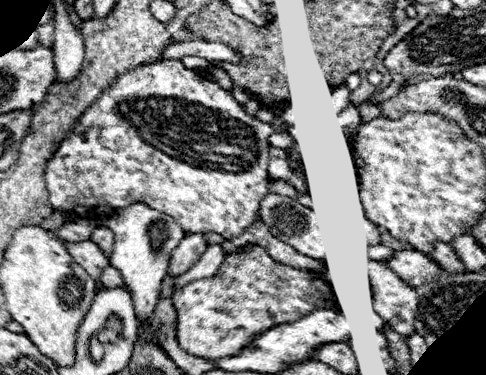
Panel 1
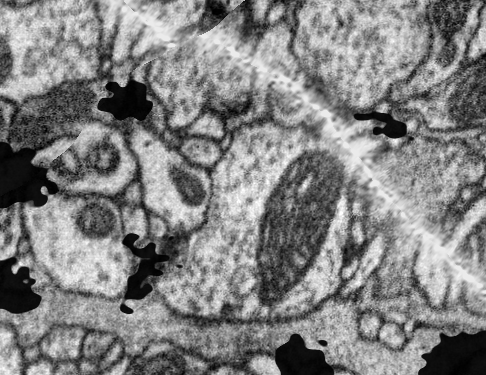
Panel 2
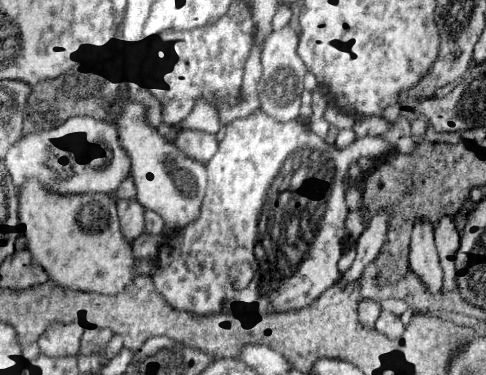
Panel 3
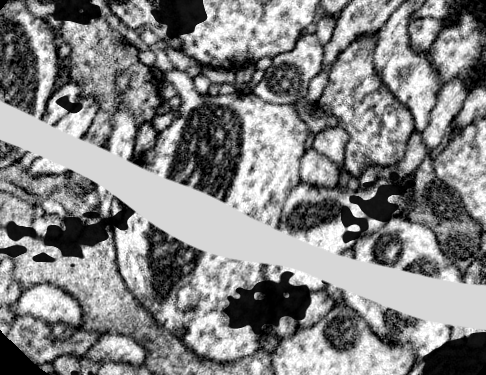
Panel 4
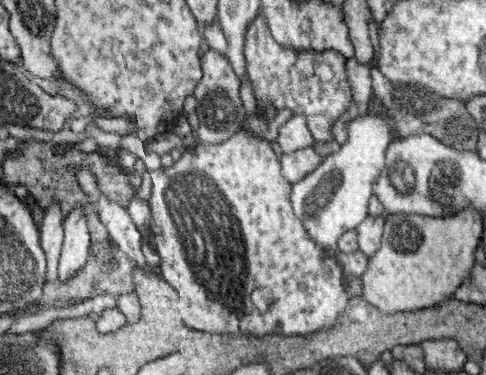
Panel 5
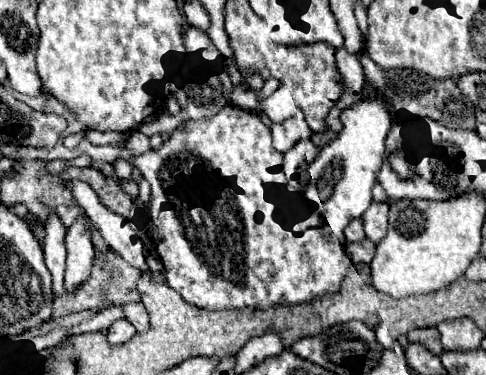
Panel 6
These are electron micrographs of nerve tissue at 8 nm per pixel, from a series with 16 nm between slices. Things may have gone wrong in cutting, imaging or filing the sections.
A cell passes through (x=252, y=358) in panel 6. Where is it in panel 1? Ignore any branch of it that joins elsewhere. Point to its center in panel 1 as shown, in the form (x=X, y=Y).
(x=69, y=45)

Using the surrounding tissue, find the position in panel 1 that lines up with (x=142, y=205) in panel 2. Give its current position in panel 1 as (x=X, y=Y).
(x=109, y=264)

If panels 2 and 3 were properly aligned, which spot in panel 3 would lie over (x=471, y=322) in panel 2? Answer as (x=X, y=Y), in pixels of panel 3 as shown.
(x=469, y=312)

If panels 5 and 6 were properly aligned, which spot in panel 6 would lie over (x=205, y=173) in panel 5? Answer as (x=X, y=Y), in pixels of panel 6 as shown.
(x=196, y=150)

